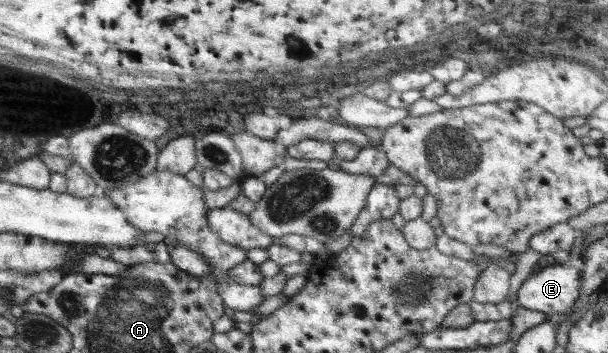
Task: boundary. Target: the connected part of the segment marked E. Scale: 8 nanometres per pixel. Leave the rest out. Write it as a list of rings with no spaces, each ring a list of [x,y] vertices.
[[[560,264],[536,270],[518,288],[516,305],[546,316],[565,314],[578,301],[582,288],[580,273]]]

